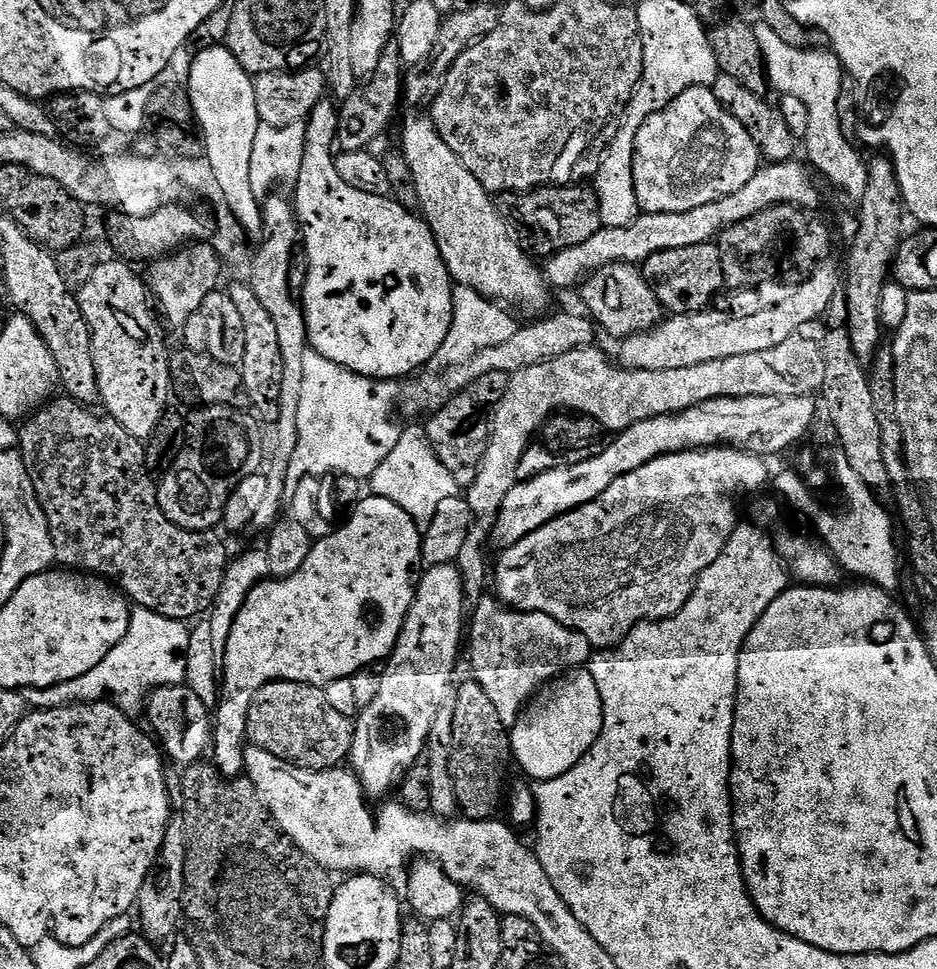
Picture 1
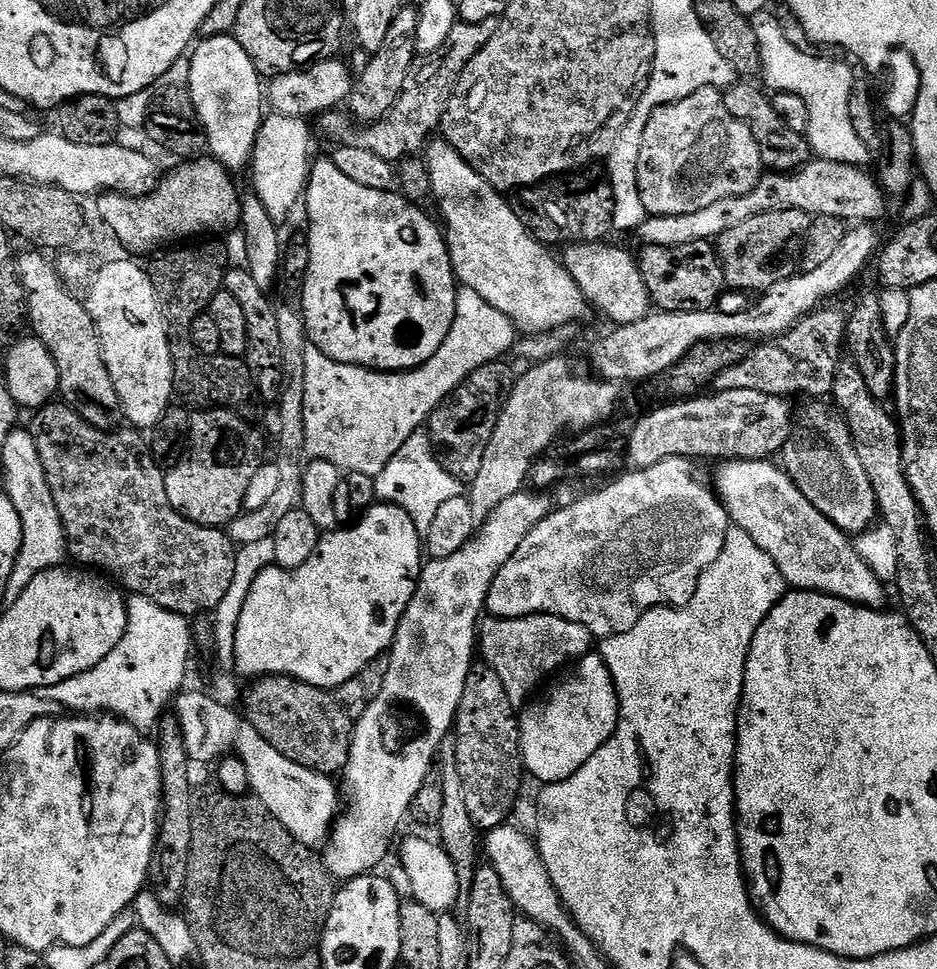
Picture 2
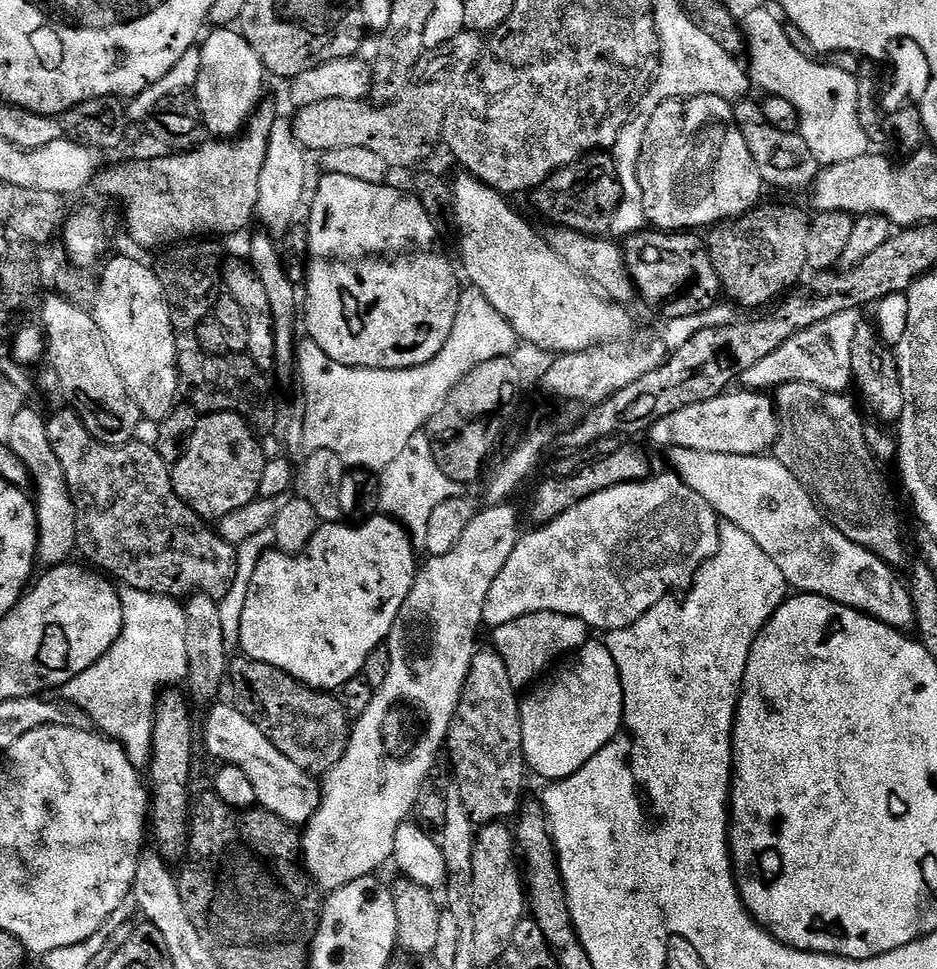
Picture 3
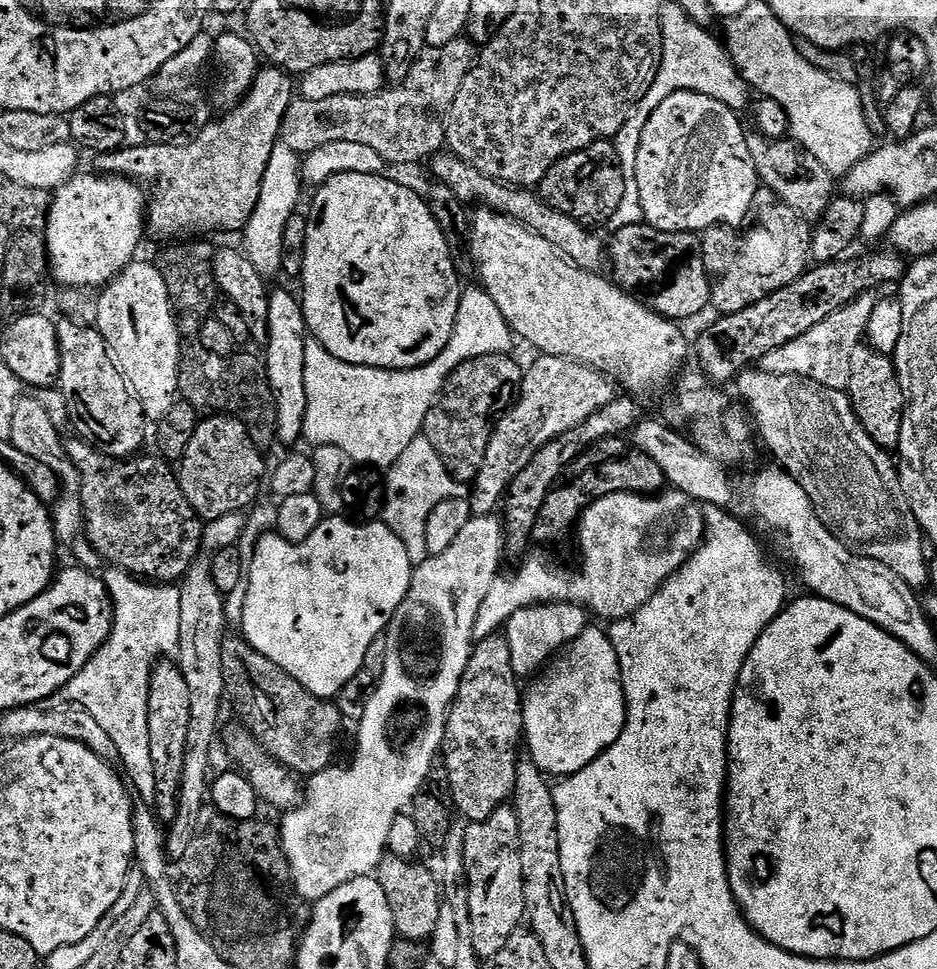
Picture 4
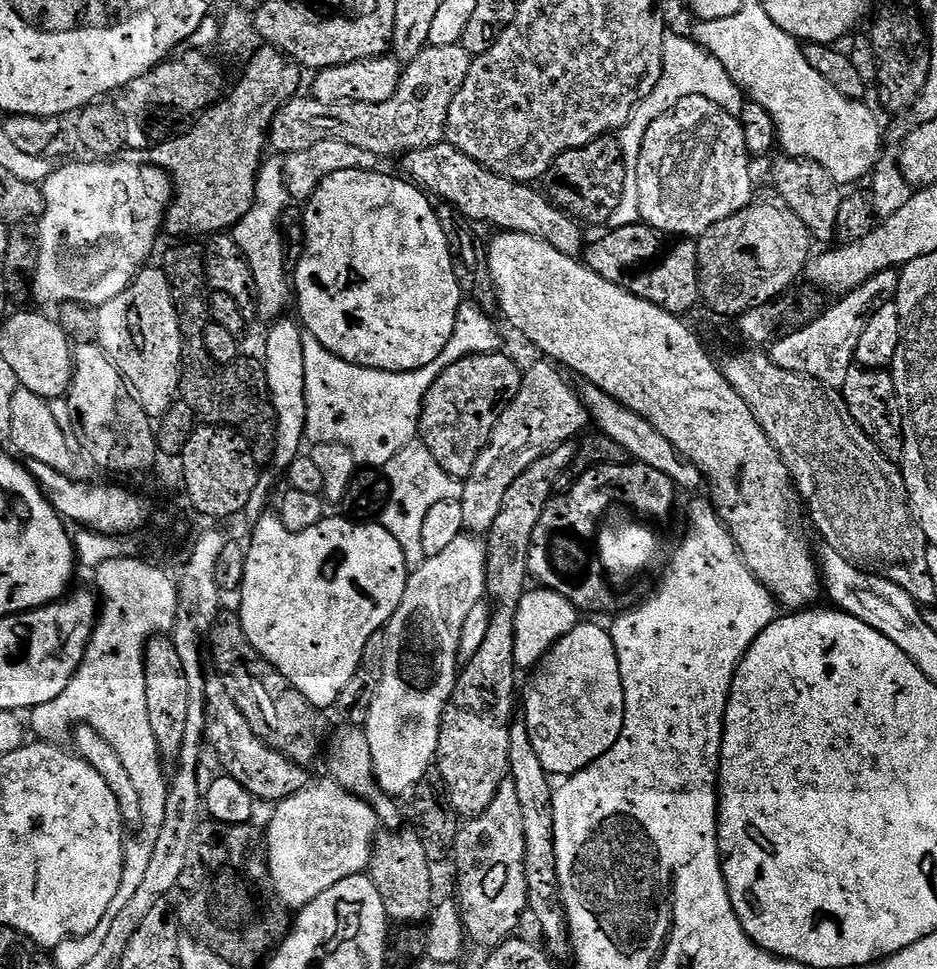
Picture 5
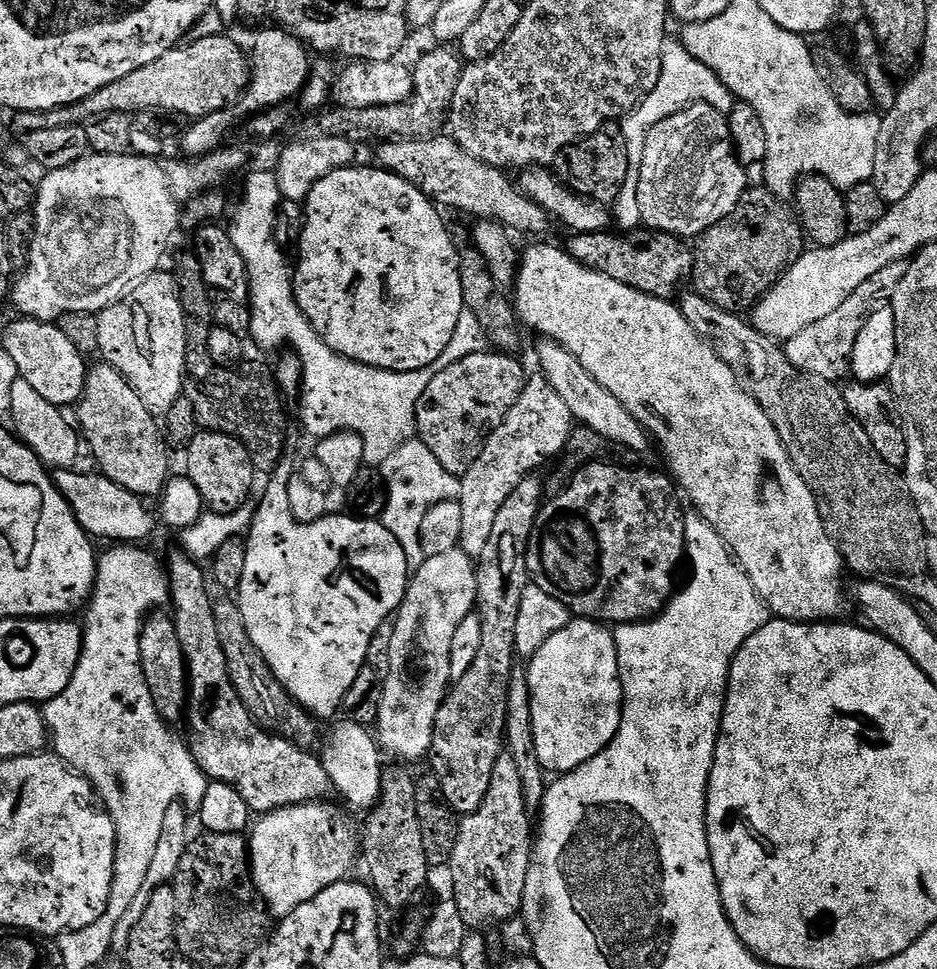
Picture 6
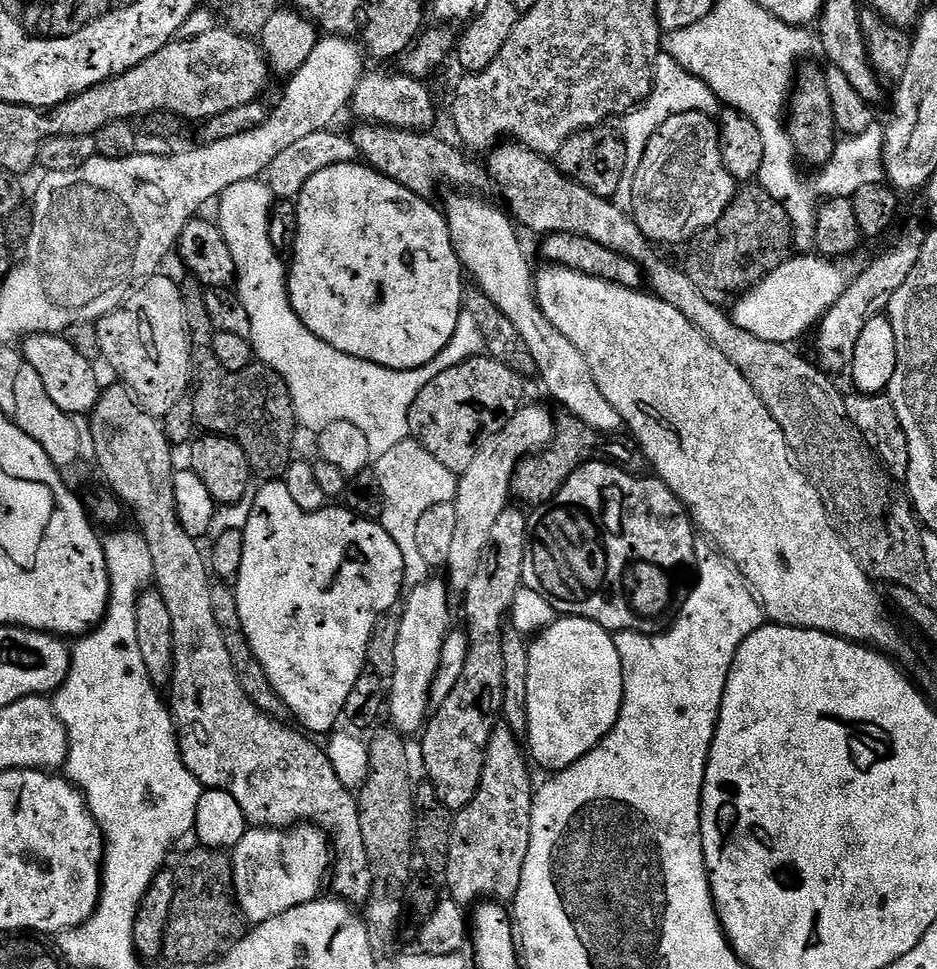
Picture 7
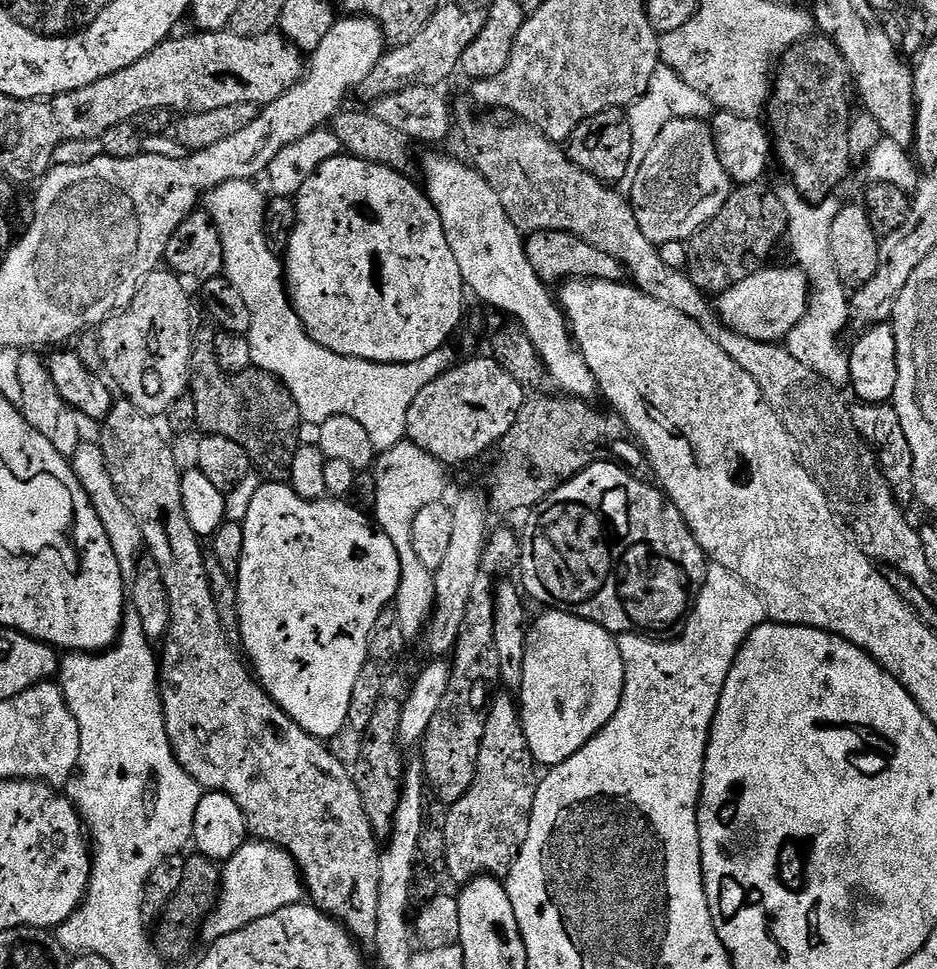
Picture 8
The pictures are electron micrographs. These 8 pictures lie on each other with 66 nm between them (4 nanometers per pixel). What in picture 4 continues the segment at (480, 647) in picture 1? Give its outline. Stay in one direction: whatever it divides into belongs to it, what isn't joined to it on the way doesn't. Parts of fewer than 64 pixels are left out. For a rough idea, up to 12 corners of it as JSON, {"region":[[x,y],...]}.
{"region":[[535,604],[502,635],[532,678],[590,626],[576,604]]}

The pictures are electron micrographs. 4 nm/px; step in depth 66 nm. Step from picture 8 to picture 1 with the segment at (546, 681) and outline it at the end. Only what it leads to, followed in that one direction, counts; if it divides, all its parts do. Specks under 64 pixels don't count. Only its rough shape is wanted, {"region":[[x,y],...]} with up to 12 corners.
{"region":[[587,667],[544,685],[510,728],[533,781],[598,742],[604,698]]}

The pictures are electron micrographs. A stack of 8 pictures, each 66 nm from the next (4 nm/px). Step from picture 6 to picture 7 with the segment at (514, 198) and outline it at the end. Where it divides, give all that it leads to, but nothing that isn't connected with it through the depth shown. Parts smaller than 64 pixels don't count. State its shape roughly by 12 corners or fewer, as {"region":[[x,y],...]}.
{"region":[[360,122],[359,159],[414,194],[489,187],[488,169],[431,131]]}

